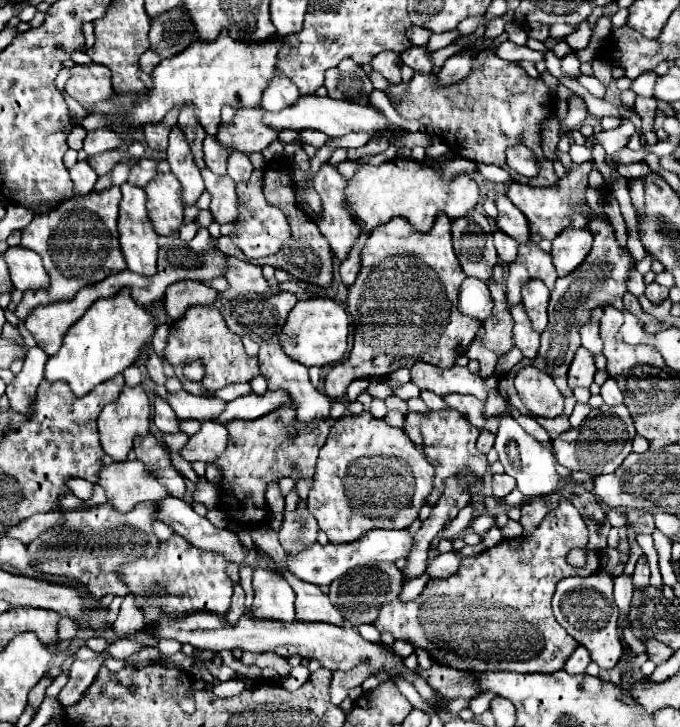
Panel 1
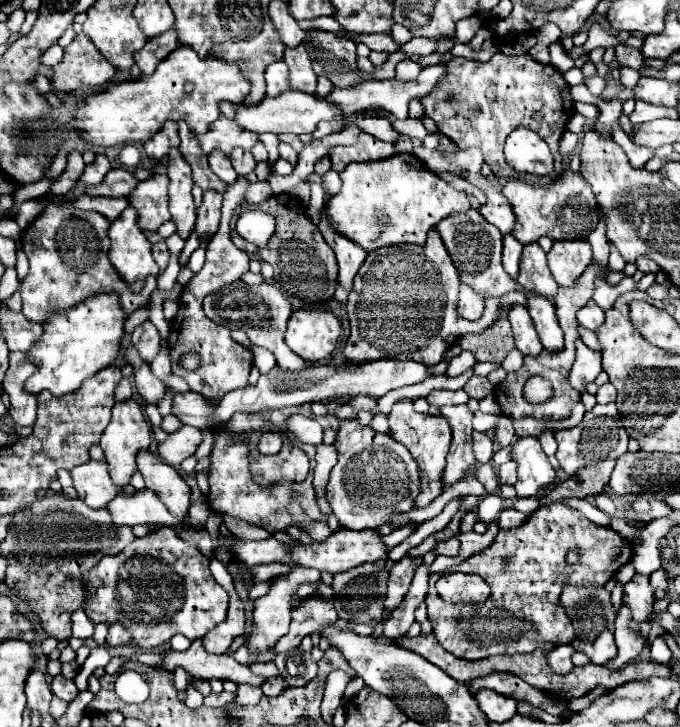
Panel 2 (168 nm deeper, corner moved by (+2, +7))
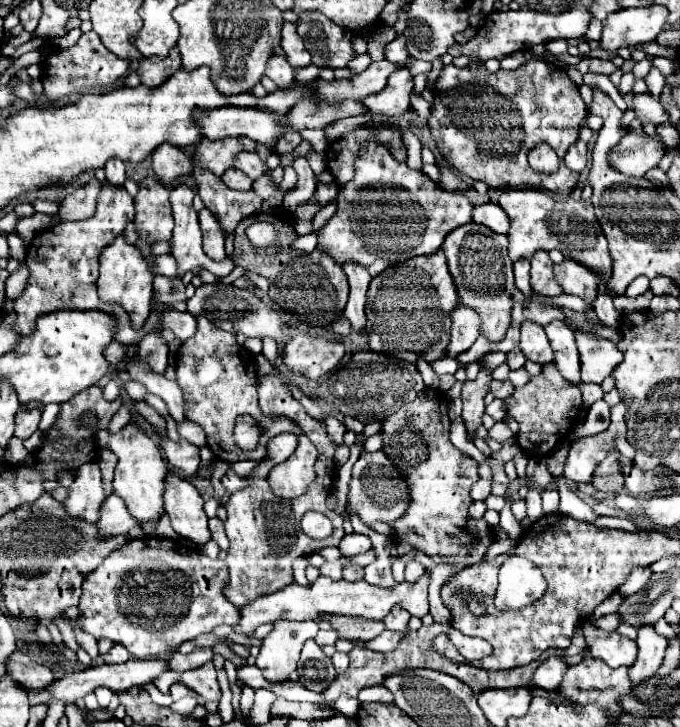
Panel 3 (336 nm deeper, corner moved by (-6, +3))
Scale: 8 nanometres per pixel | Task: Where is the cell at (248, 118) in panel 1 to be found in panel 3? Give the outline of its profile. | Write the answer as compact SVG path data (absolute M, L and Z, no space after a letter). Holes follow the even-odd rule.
M244 136L224 138L216 142L202 138L196 146L196 152L192 154L192 164L204 170L212 170L214 176L220 178L232 166L238 152L253 152L255 148L256 142Z

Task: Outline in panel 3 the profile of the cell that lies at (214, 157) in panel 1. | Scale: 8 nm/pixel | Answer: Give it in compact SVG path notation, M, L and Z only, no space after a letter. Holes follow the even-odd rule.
M228 168L222 176L222 182L232 188L232 190L250 190L252 188L252 180L248 176L244 176L244 172L236 170L236 168Z

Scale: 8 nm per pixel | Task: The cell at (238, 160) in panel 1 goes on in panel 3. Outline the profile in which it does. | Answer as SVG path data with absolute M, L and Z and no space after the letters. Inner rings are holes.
M240 152L234 160L234 168L242 170L246 176L250 176L252 180L260 178L262 174L268 172L266 164L262 162L262 158L256 152Z

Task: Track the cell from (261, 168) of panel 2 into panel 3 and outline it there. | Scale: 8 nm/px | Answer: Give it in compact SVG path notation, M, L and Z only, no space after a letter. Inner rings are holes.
M196 168L192 176L198 182L198 194L204 200L204 206L208 206L216 220L220 220L220 228L224 234L234 234L236 226L244 218L254 216L262 206L262 198L258 198L254 190L230 190L212 172L200 172L200 168Z

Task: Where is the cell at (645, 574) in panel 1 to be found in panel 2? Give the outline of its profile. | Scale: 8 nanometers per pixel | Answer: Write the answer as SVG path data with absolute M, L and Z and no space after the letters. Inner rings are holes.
M636 574L630 582L624 584L624 602L630 606L636 622L644 622L650 618L654 592L650 586L650 576Z

